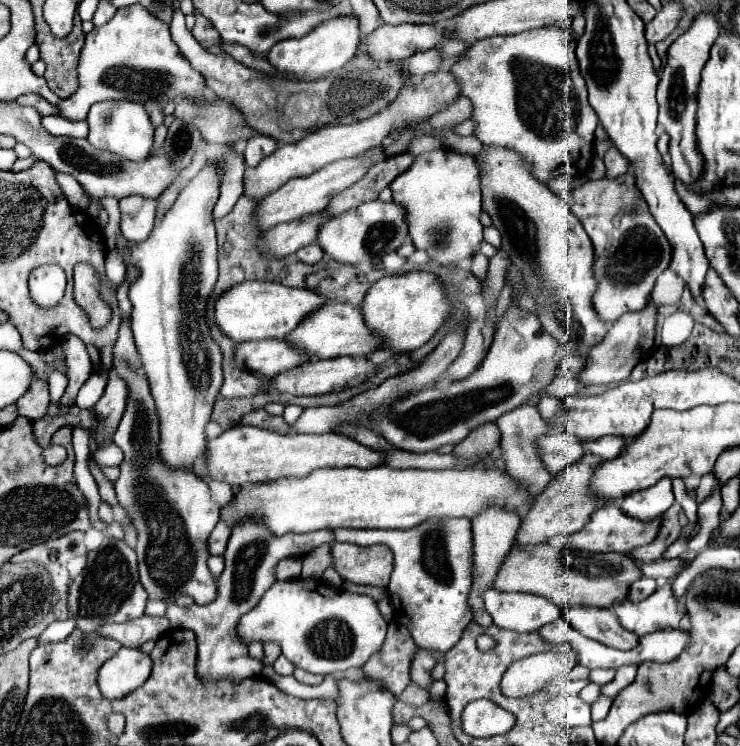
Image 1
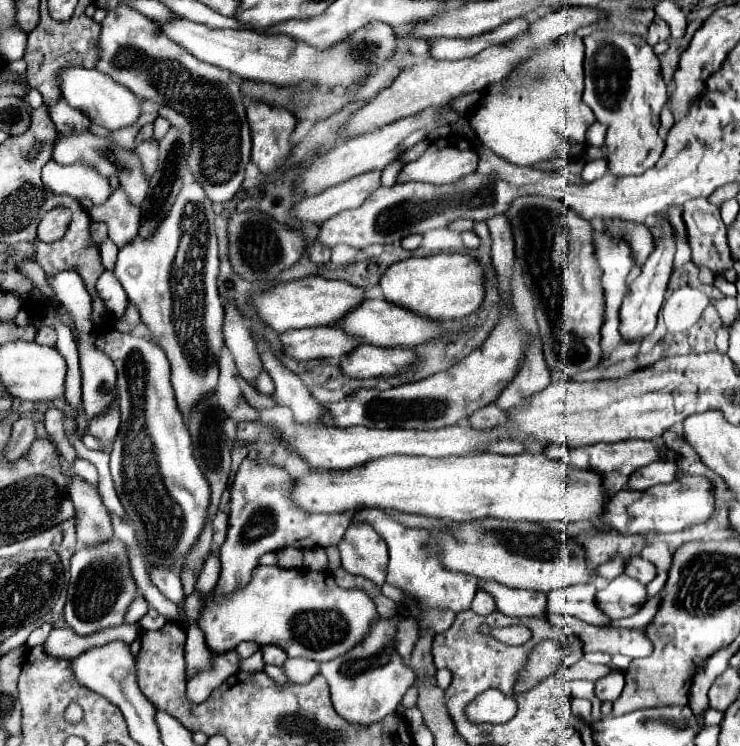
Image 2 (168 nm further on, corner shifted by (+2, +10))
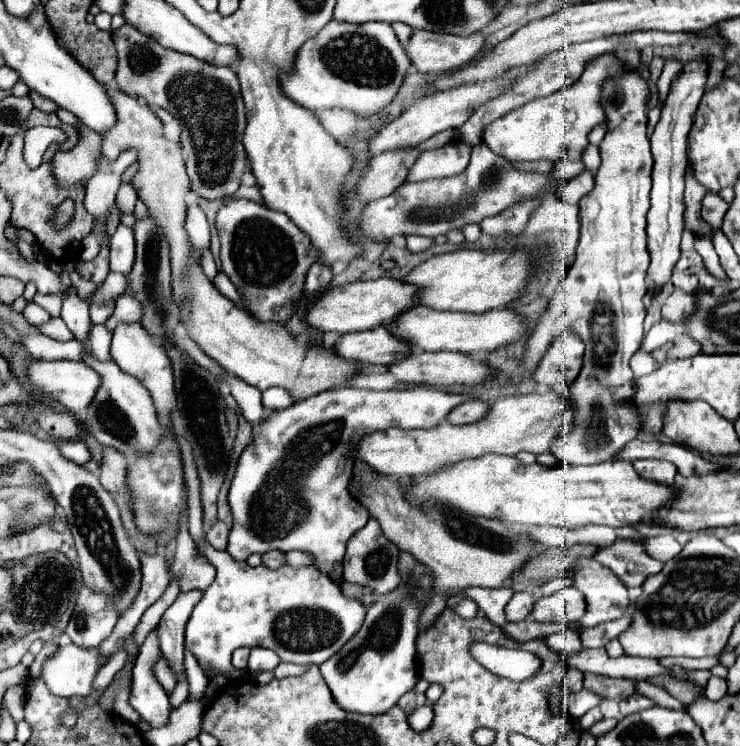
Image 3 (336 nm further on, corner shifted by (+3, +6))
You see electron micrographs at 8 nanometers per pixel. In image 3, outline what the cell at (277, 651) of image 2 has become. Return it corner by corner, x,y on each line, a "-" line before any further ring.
254,647
252,653
250,653
250,657
248,657
248,671
252,675
262,673
262,671
274,671
278,663
280,663
280,657
272,649

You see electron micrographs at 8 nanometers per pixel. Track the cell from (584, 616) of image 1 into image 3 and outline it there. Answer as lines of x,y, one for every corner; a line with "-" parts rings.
566,587
538,599
532,607
532,619
538,623
578,621
584,615
584,609
586,603
582,601
582,593
578,593
574,587

